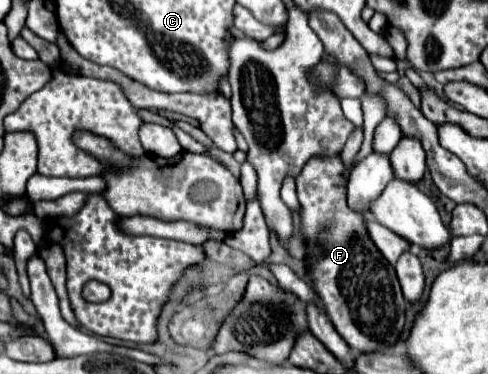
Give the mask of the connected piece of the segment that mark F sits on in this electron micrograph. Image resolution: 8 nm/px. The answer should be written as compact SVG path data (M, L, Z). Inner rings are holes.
M313 157L295 179L301 203L301 231L309 249L315 251L315 265L309 277L347 345L359 353L381 351L399 339L405 323L405 297L393 265L369 241L363 225L365 217L347 207L343 173L345 167L339 157Z

